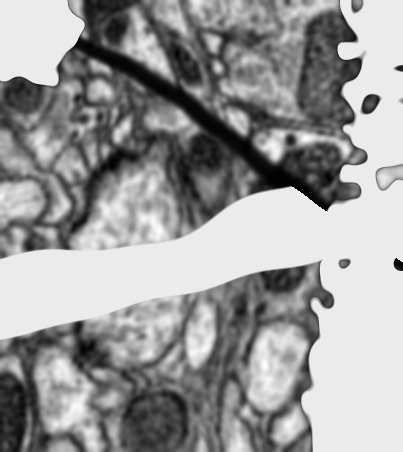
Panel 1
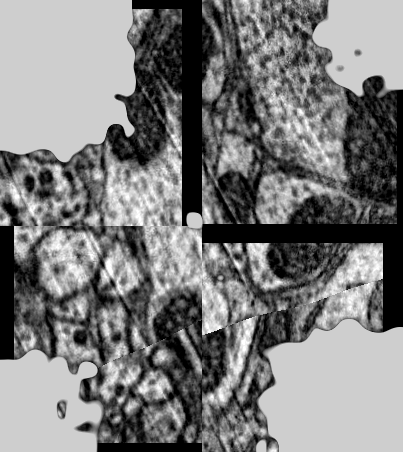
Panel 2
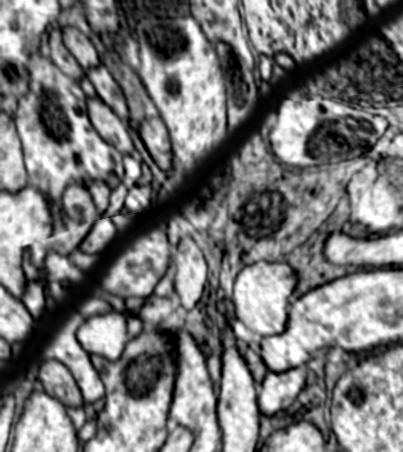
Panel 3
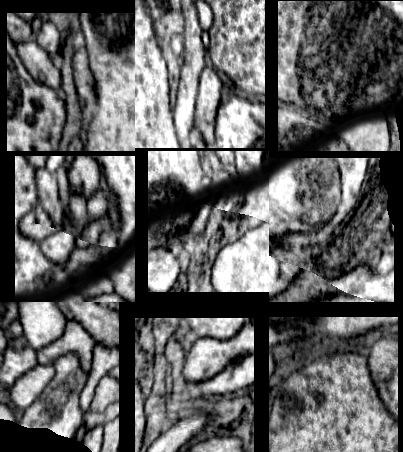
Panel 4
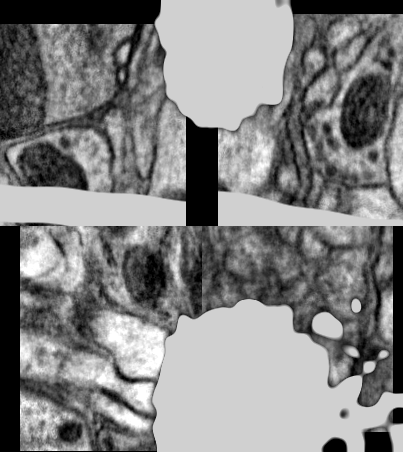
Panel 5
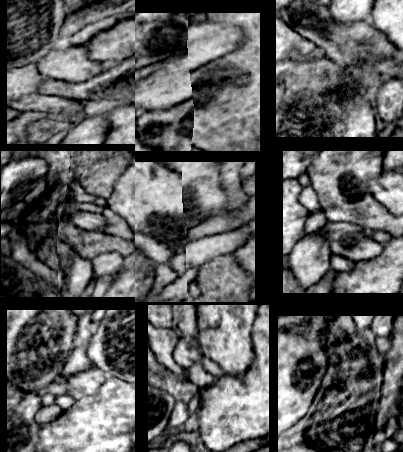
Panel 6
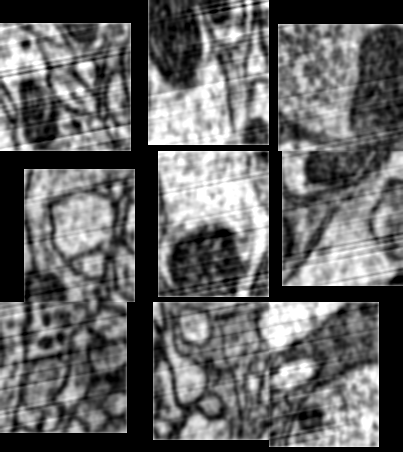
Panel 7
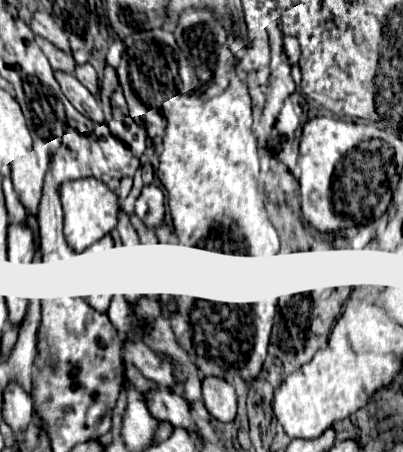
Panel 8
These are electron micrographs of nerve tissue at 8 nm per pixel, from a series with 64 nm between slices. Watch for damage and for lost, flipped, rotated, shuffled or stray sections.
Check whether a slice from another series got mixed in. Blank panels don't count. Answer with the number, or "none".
6

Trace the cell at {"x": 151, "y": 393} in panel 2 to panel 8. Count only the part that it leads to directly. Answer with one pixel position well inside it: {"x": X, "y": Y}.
{"x": 171, "y": 407}

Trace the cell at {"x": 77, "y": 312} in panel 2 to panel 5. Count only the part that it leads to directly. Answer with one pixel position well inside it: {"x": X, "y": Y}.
{"x": 313, "y": 246}

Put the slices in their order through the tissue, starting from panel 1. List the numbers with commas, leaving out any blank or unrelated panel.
1, 3, 5, 4, 8, 7, 2

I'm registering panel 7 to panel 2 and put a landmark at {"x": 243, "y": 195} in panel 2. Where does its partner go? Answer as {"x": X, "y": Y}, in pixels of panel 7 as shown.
{"x": 264, "y": 137}

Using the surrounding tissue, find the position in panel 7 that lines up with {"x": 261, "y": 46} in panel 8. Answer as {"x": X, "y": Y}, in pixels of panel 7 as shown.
{"x": 240, "y": 30}

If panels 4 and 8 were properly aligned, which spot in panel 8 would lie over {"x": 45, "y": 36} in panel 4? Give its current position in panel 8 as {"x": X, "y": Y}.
{"x": 89, "y": 78}

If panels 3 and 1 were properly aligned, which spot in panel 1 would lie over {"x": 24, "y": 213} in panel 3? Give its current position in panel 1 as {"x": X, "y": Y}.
{"x": 27, "y": 192}

